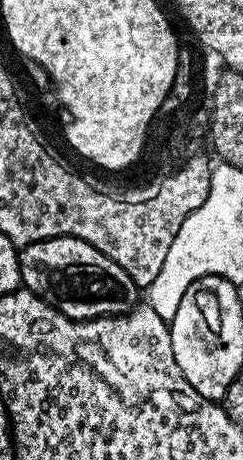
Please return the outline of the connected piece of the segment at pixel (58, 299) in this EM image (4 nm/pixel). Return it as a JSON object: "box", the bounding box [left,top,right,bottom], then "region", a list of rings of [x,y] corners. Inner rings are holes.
{"box":[19,237,139,321],"region":[[[53,237],[21,246],[19,252],[21,284],[59,309],[74,321],[91,321],[97,317],[121,317],[139,304],[139,286],[132,283],[128,271],[112,263],[108,255],[96,251],[92,243],[75,237]]]}

